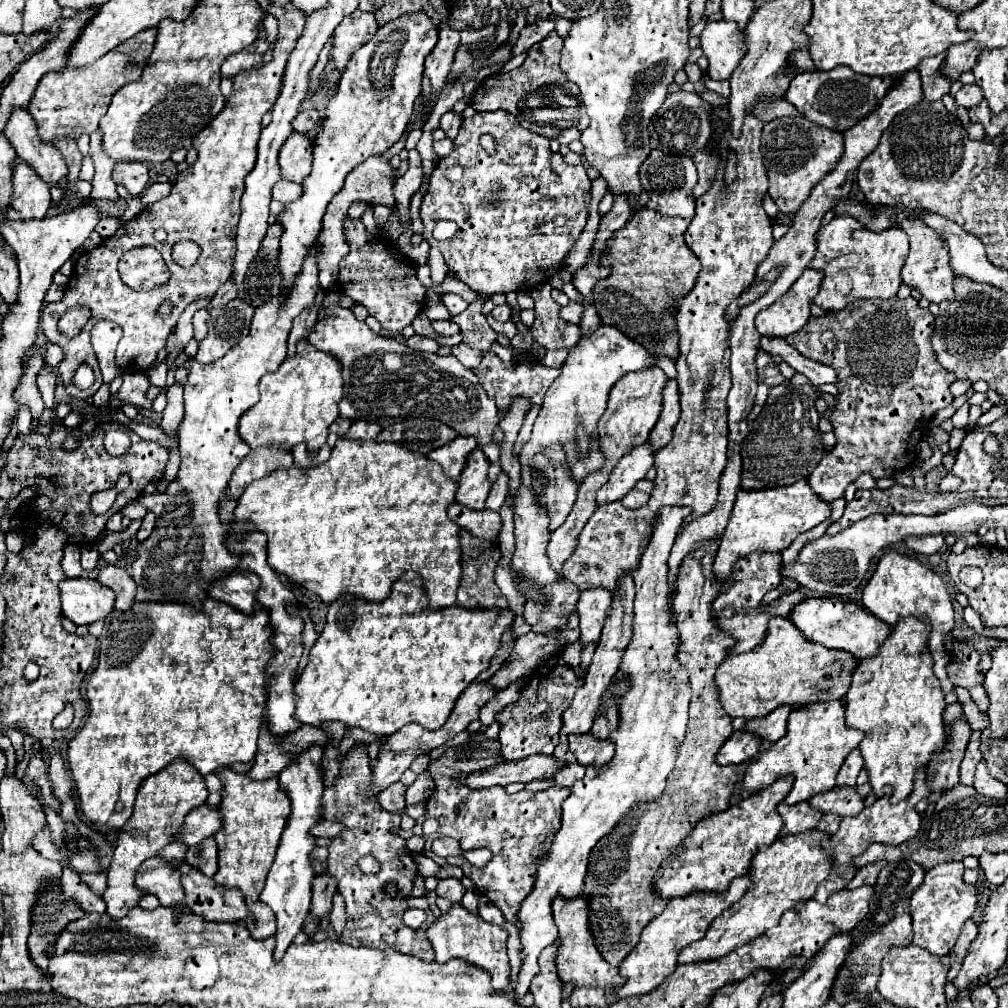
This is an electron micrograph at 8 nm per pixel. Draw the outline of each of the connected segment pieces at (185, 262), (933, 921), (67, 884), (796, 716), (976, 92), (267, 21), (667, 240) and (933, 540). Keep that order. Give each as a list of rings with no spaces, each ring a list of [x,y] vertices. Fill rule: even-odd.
[[[178,241],[172,247],[172,259],[180,265],[180,267],[190,267],[196,263],[200,255],[200,247],[194,241]]]
[[[960,861],[942,863],[938,867],[932,867],[924,875],[924,883],[916,889],[916,893],[910,899],[910,915],[914,925],[914,939],[912,943],[918,947],[924,947],[926,951],[934,955],[948,955],[954,947],[960,929],[966,919],[972,917],[976,909],[976,887],[966,885],[962,881],[964,865]]]
[[[68,863],[62,865],[64,867],[64,875],[62,875],[62,895],[66,899],[72,899],[78,903],[78,907],[82,907],[82,911],[90,913],[90,911],[98,911],[104,913],[106,911],[106,903],[102,897],[98,897],[82,879],[80,875],[70,869]]]
[[[824,701],[824,703],[812,703],[802,705],[796,709],[788,719],[788,733],[772,743],[768,751],[764,751],[754,763],[748,765],[740,787],[748,793],[756,793],[760,789],[766,789],[776,779],[784,775],[794,777],[792,791],[784,799],[786,805],[796,805],[802,801],[808,801],[812,795],[826,793],[834,789],[834,779],[844,763],[846,755],[862,741],[862,731],[848,729],[844,725],[844,703],[842,701]]]
[[[964,85],[964,87],[956,93],[954,99],[956,99],[956,105],[958,105],[958,107],[970,109],[970,107],[976,107],[984,97],[982,97],[980,87],[976,87],[976,85]]]
[[[268,13],[268,15],[264,17],[264,27],[266,27],[268,41],[270,41],[270,43],[274,43],[274,41],[276,41],[276,35],[278,35],[278,23],[276,23],[276,17]]]
[[[638,209],[632,219],[608,239],[600,267],[610,269],[606,279],[600,279],[594,289],[594,307],[604,325],[618,327],[630,339],[644,343],[658,355],[676,359],[676,323],[662,313],[664,307],[684,297],[696,283],[700,261],[684,243],[686,219],[664,219],[648,209]]]
[[[922,535],[922,537],[904,539],[904,547],[910,549],[912,553],[920,553],[920,555],[932,555],[938,549],[942,549],[942,545],[944,545],[944,537],[940,537],[940,535]]]

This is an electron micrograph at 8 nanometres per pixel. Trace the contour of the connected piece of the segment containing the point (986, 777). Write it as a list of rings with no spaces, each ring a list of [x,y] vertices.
[[[984,761],[978,763],[978,767],[976,767],[976,791],[980,795],[988,795],[992,799],[1004,799],[1006,797],[1006,785],[988,773]]]

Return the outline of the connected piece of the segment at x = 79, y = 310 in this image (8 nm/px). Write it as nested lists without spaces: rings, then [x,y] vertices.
[[[74,307],[62,315],[62,319],[58,321],[58,329],[66,337],[74,337],[80,333],[80,327],[84,327],[84,323],[88,321],[88,315],[90,311],[86,307]]]

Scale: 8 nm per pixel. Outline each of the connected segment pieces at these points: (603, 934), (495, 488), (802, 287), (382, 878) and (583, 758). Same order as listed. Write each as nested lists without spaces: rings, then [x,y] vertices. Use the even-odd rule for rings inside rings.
[[[696,551],[692,559],[684,559],[676,581],[674,615],[680,631],[678,661],[688,671],[692,703],[690,719],[674,769],[666,779],[666,789],[648,807],[646,815],[628,817],[616,833],[600,839],[590,855],[588,873],[584,877],[584,893],[588,895],[588,919],[590,933],[600,955],[614,967],[636,947],[642,929],[666,907],[664,899],[652,895],[652,883],[660,869],[660,863],[674,853],[674,849],[692,833],[698,821],[720,813],[728,807],[734,785],[740,781],[740,769],[736,765],[718,765],[714,755],[718,747],[732,733],[732,719],[718,701],[714,673],[726,659],[724,651],[732,647],[732,639],[722,635],[714,625],[712,601],[716,599],[716,583],[712,583],[712,559],[708,551]]]
[[[502,471],[502,473],[498,475],[498,481],[496,481],[496,483],[492,485],[492,489],[490,489],[490,495],[488,495],[488,499],[486,499],[486,509],[490,509],[490,511],[500,511],[506,495],[508,495],[508,475]]]
[[[806,269],[798,281],[780,297],[780,301],[756,315],[756,329],[760,335],[786,337],[800,331],[810,317],[810,305],[818,295],[822,279],[822,271]]]
[[[360,745],[360,751],[352,751],[352,755],[344,755],[342,775],[336,785],[324,791],[324,819],[340,819],[346,825],[344,835],[334,839],[328,847],[328,873],[338,881],[338,891],[346,901],[348,925],[342,931],[340,941],[352,947],[366,945],[370,949],[396,949],[406,955],[414,955],[422,961],[434,961],[434,949],[426,937],[426,927],[436,921],[426,899],[414,899],[404,903],[404,897],[410,897],[416,877],[416,863],[406,849],[406,841],[398,835],[400,831],[400,815],[388,813],[380,807],[378,797],[370,795],[372,789],[372,771],[368,765],[366,747]],[[364,855],[372,855],[380,863],[380,871],[374,875],[366,875],[358,867],[358,859]],[[388,883],[396,883],[398,895],[388,897],[384,887]],[[408,907],[420,907],[428,913],[428,919],[418,931],[404,927],[402,913]]]
[[[590,733],[572,735],[572,739],[568,739],[568,741],[570,741],[570,751],[576,755],[578,763],[584,765],[584,767],[592,765],[596,753],[602,749],[602,741],[598,741]]]

